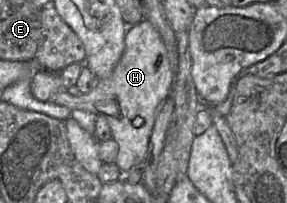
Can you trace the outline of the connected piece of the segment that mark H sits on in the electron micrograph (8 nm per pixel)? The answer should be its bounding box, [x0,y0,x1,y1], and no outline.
[49,19,175,175]

